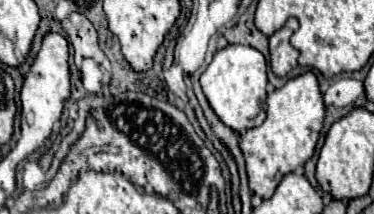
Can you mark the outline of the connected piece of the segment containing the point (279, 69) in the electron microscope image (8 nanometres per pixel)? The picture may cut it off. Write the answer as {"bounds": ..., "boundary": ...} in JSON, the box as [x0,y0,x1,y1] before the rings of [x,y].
{"bounds":[270,17,298,77],"boundary":[[[291,17],[282,29],[270,35],[270,67],[278,77],[286,77],[298,65],[298,51],[290,45],[290,35],[298,27],[298,20]]]}

